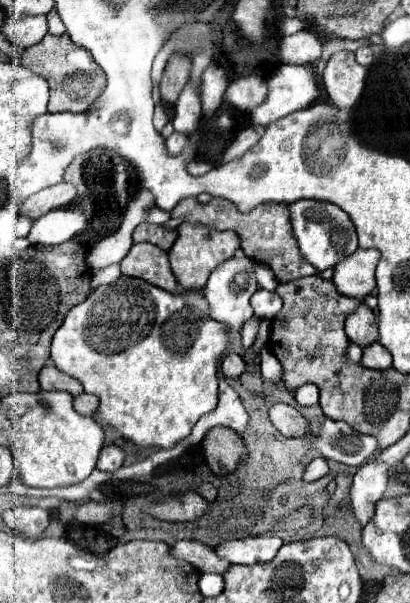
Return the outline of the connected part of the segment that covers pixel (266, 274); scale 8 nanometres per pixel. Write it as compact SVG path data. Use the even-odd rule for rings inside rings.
M254 264L256 266L256 280L258 280L258 286L260 288L268 288L268 290L274 290L278 286L278 280L276 276L272 276L272 270L262 266L262 264Z

